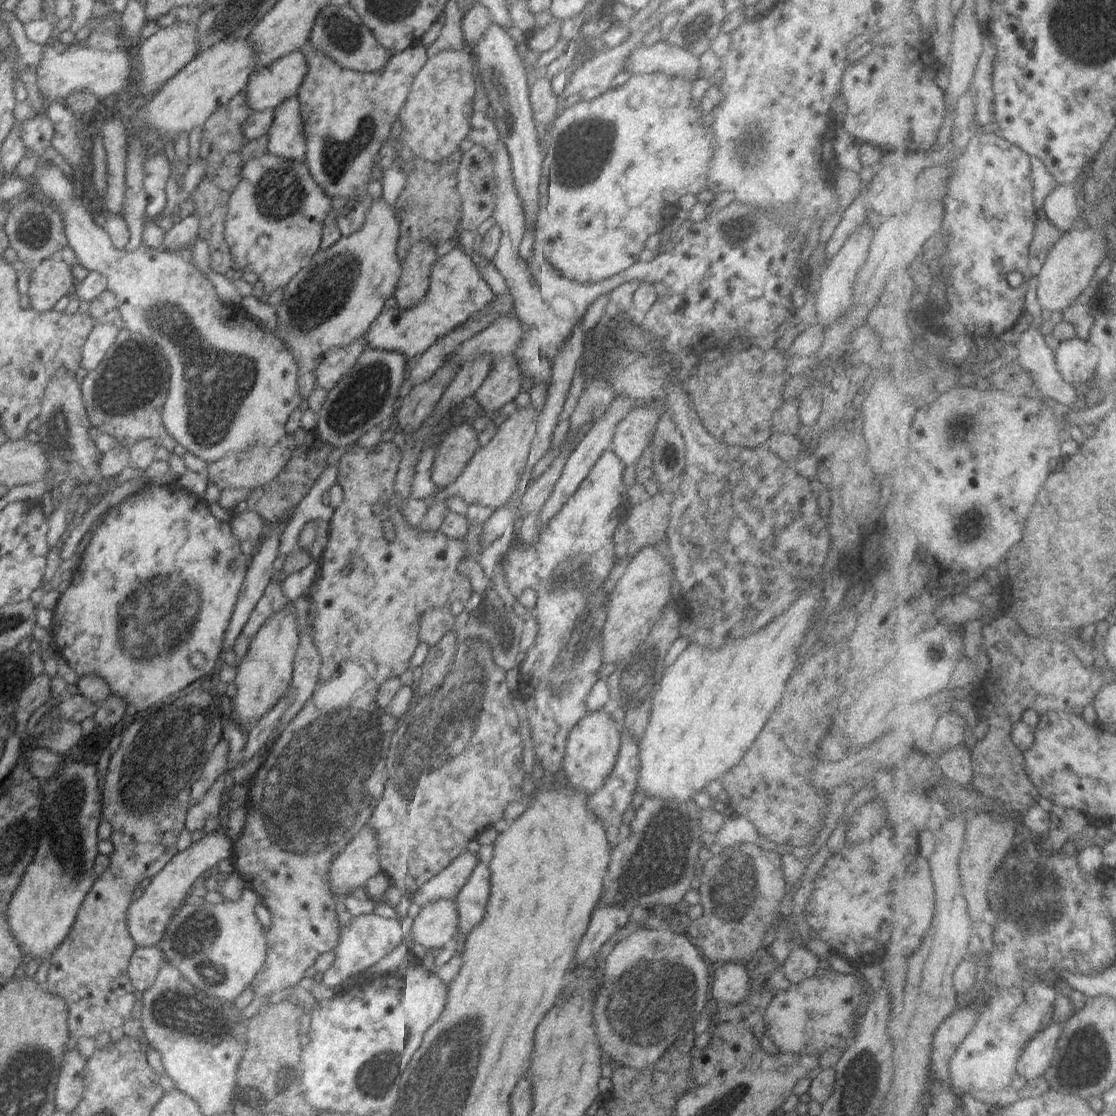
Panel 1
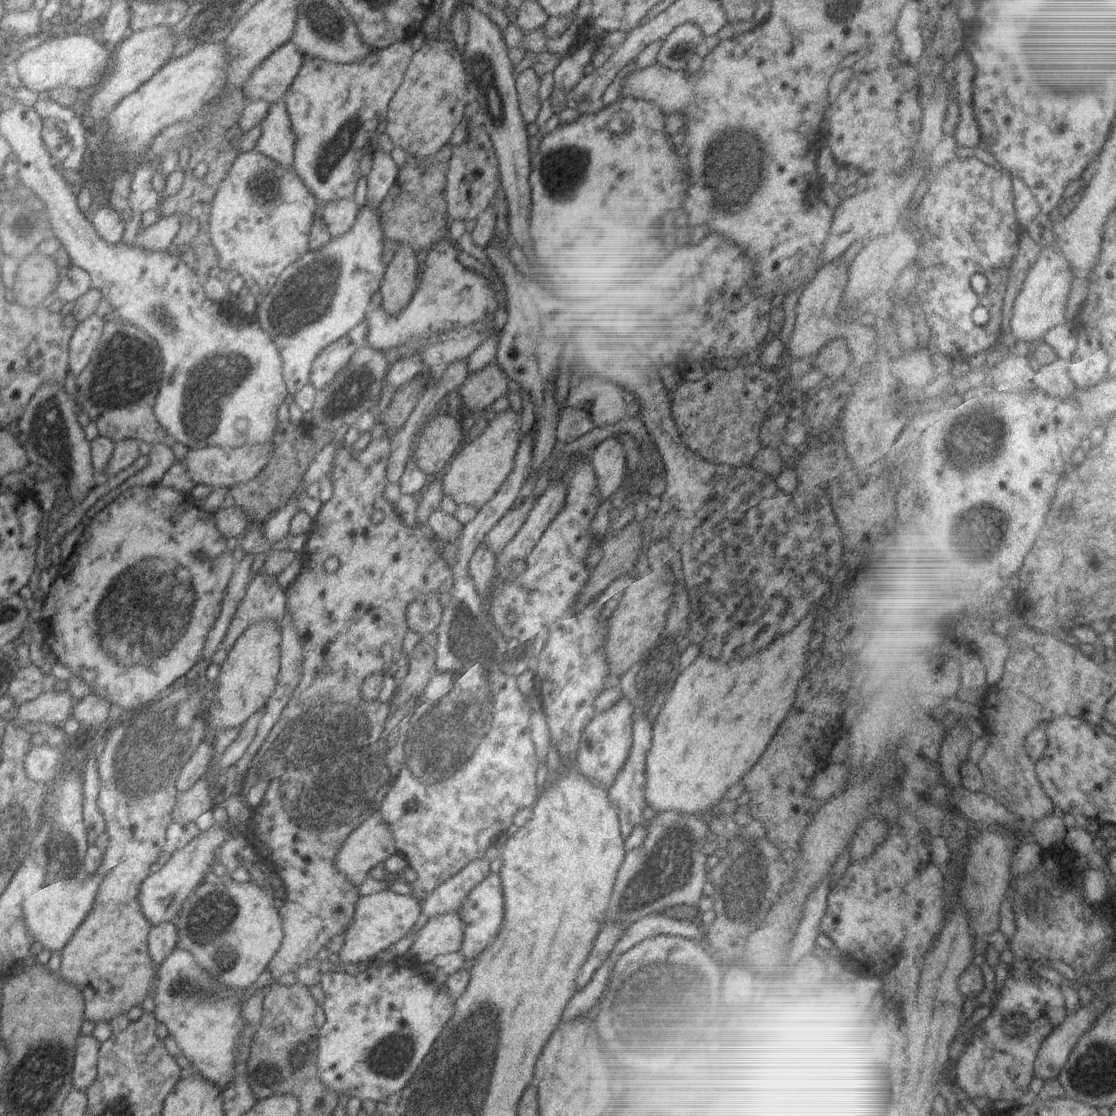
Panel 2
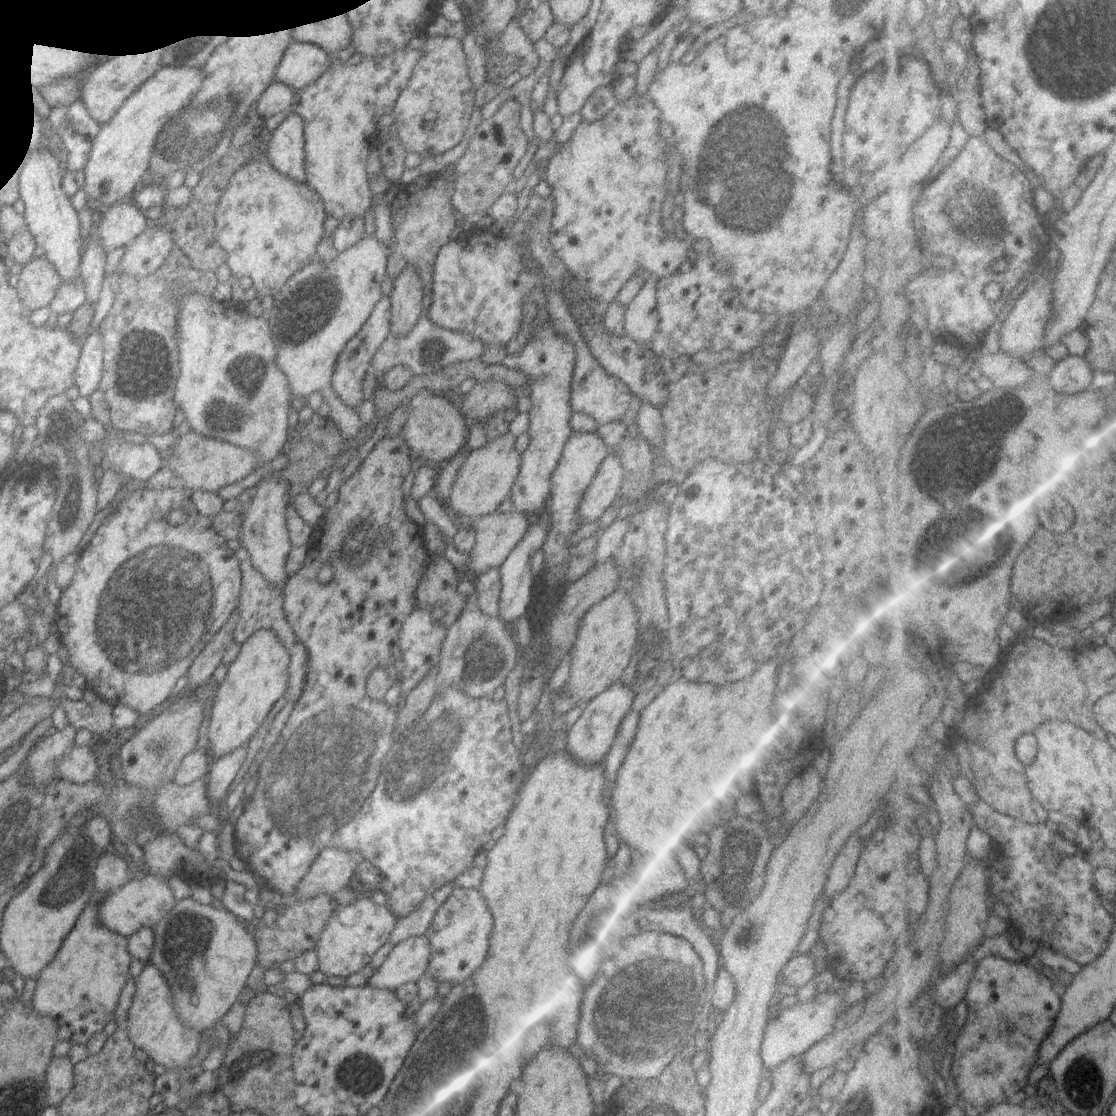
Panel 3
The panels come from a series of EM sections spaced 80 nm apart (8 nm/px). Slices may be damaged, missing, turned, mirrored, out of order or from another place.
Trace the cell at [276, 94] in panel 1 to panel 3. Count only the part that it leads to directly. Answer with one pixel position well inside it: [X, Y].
[301, 65]

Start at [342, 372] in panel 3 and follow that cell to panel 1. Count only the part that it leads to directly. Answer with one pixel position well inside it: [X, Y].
[336, 363]

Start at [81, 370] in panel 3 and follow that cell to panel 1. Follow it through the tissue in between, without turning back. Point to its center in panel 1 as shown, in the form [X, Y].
[103, 337]

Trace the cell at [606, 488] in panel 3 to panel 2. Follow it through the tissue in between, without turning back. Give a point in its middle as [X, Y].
[608, 460]

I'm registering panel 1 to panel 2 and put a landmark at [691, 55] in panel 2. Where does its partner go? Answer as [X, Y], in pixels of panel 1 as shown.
[709, 33]

